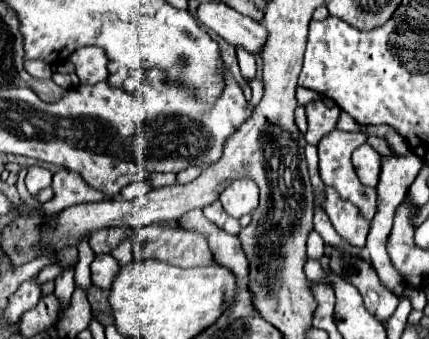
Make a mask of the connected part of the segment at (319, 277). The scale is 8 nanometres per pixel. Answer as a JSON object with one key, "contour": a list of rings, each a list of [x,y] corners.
{"contour":[[[307,260],[307,264],[305,264],[305,274],[307,274],[307,280],[309,280],[309,282],[329,284],[329,286],[331,286],[329,276],[325,274],[325,270],[321,270],[319,262],[315,262],[315,260]]]}

